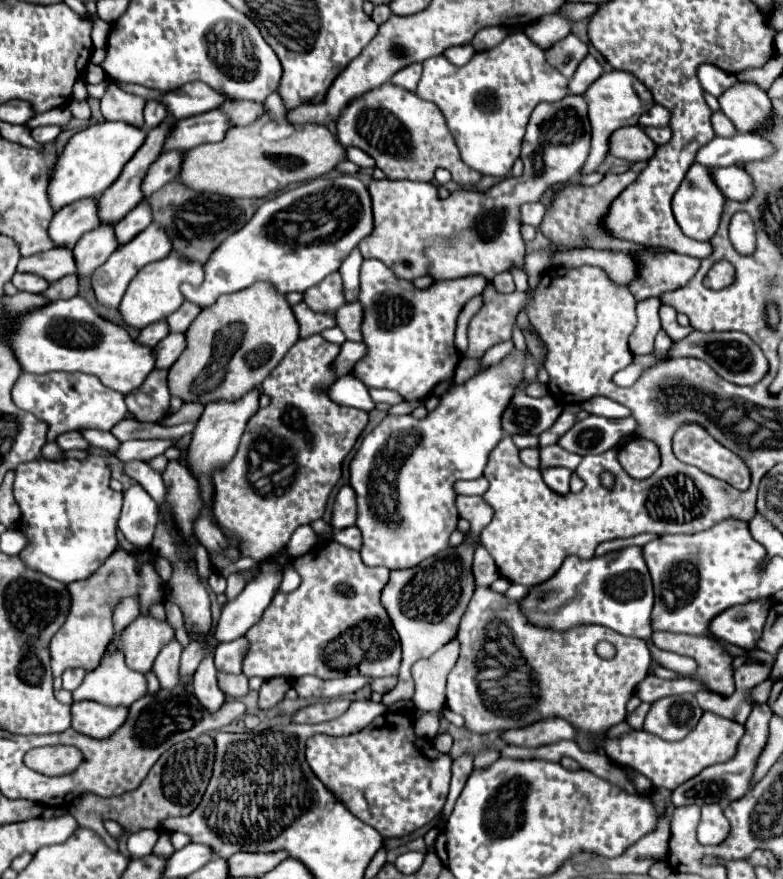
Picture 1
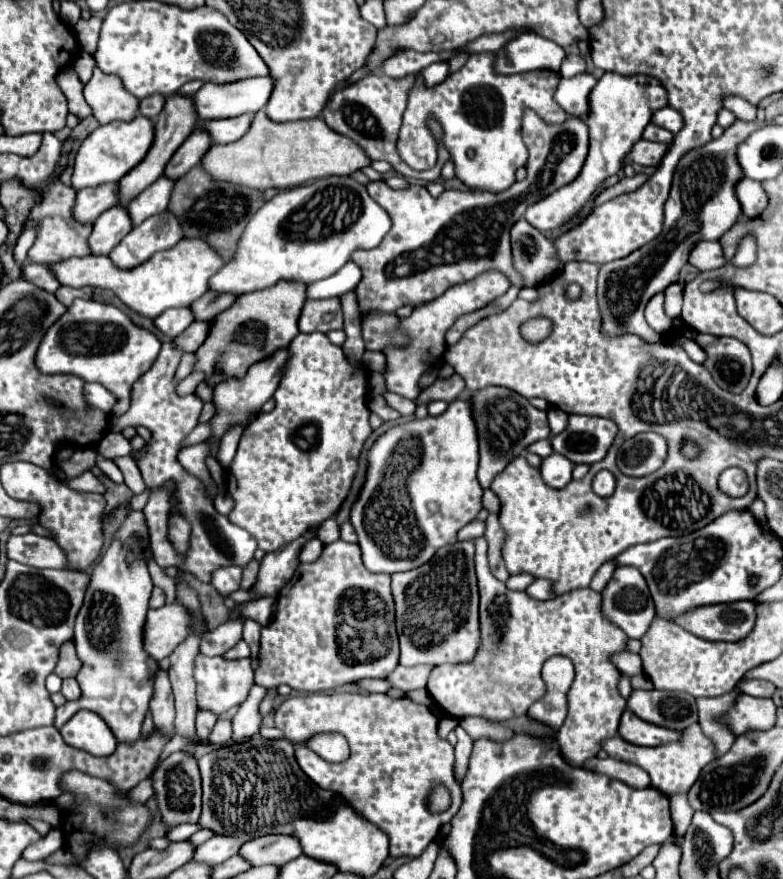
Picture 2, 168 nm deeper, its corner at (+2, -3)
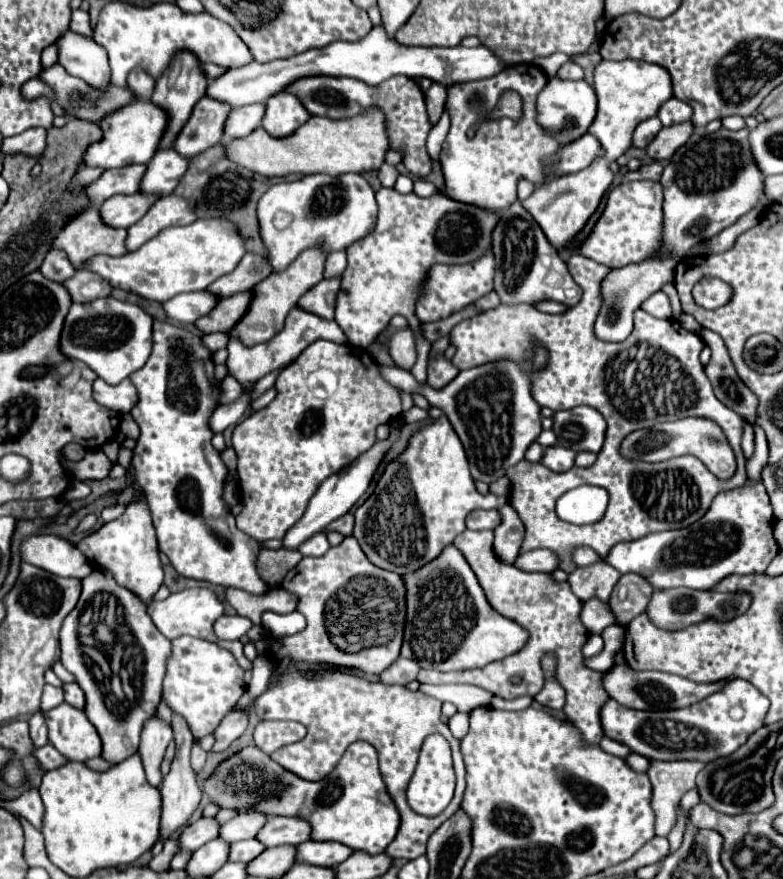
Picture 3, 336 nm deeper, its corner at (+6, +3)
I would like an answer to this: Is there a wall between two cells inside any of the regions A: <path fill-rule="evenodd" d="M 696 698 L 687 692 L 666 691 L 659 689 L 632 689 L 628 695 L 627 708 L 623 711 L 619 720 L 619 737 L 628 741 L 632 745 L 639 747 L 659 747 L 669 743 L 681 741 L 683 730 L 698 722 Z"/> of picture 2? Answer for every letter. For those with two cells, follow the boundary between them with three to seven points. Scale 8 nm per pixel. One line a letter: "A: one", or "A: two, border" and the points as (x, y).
A: two, border (627, 708), (647, 721), (682, 730)

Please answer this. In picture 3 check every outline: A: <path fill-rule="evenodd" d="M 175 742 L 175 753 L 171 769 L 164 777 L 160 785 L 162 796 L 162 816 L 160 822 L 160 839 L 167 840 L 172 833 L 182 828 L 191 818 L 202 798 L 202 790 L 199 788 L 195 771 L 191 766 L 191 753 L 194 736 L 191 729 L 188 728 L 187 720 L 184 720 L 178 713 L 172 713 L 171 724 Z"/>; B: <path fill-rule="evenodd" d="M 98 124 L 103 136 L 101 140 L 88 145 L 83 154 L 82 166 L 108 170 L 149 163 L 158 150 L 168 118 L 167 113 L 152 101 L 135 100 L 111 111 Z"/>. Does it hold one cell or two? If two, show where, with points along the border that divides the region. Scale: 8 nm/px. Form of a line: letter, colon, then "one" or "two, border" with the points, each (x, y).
A: one
B: one

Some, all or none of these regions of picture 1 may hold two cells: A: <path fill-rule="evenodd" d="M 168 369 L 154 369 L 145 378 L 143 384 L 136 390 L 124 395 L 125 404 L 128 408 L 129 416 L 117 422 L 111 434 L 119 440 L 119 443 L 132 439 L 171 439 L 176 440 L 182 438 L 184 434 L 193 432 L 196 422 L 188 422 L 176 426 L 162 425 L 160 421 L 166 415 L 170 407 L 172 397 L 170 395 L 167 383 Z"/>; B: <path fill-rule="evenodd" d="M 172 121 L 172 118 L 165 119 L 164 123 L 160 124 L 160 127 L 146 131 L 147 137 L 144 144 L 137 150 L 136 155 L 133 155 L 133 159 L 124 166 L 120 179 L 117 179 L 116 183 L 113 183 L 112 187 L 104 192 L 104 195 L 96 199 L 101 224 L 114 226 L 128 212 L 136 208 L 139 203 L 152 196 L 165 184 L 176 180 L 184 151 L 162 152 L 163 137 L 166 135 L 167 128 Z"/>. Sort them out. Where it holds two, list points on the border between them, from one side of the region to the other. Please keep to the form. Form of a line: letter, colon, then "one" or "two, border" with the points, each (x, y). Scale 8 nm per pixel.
A: two, border (129, 416), (136, 417), (140, 421), (159, 423)
B: two, border (162, 153), (148, 166), (140, 182), (140, 189), (144, 199)

